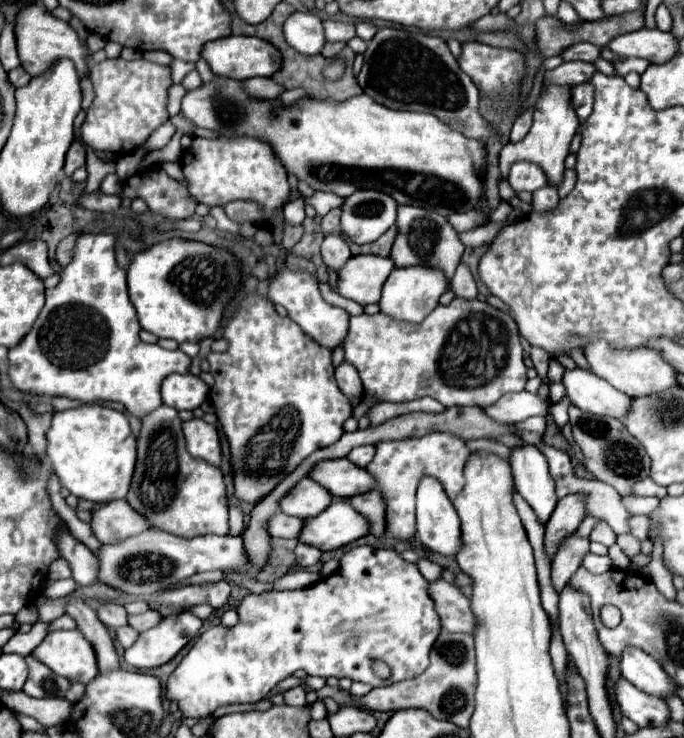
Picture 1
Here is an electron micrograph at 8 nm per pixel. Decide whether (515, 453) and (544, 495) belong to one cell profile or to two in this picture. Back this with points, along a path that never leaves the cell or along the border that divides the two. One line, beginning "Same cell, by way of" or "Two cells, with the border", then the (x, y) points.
Same cell, by way of (527, 470), (544, 494)

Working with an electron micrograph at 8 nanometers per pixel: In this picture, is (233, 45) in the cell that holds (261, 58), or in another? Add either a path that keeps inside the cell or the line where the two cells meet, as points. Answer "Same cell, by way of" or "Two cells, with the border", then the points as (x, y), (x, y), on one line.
Same cell, by way of (244, 52)

